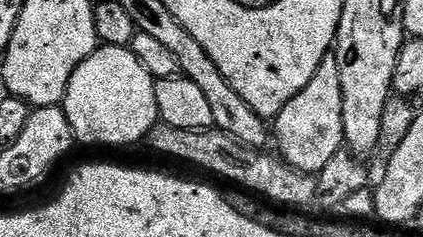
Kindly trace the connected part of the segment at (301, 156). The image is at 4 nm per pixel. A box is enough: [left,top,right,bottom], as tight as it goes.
[272,55,344,175]

